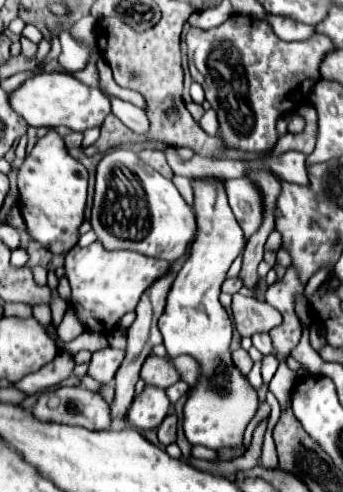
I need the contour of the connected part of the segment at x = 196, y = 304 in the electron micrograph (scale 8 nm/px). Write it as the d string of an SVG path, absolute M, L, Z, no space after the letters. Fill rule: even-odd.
M201 177L191 179L191 185L195 193L193 211L197 217L197 239L191 247L189 259L183 263L171 285L165 311L159 317L159 331L169 357L191 355L201 365L201 377L183 409L183 429L189 443L205 445L209 449L237 447L243 441L247 423L257 411L257 393L231 363L229 345L233 325L219 303L219 293L231 263L245 249L245 237L227 203L225 179Z

